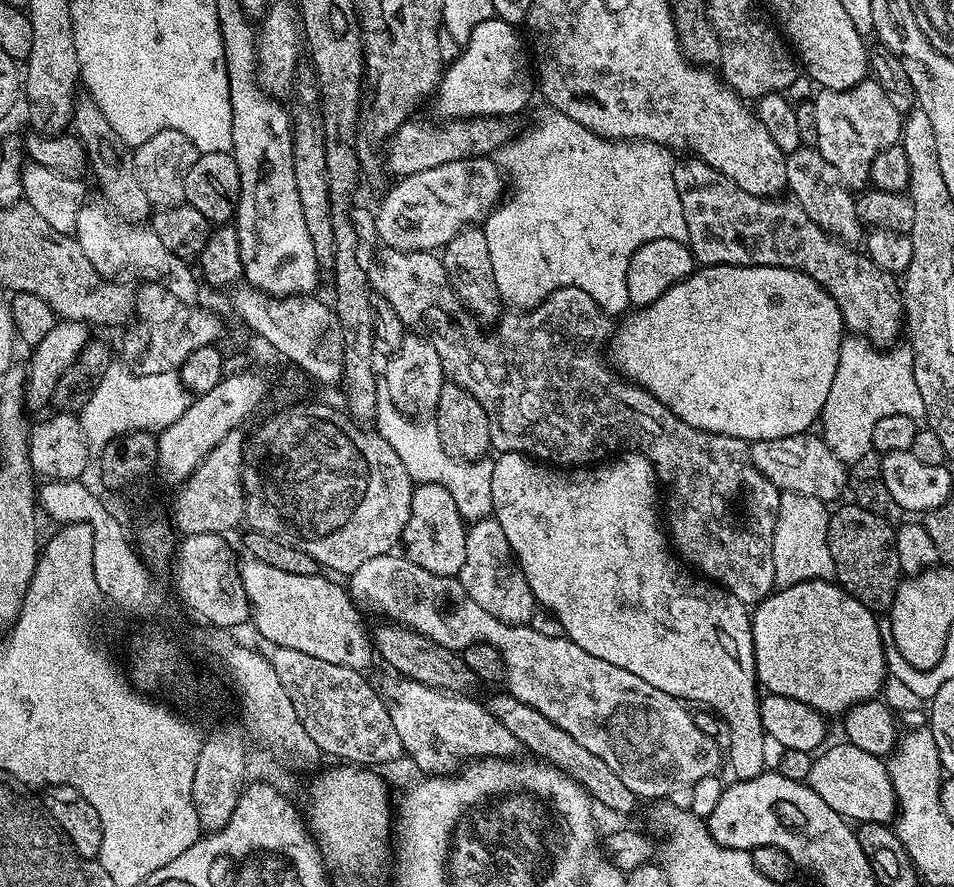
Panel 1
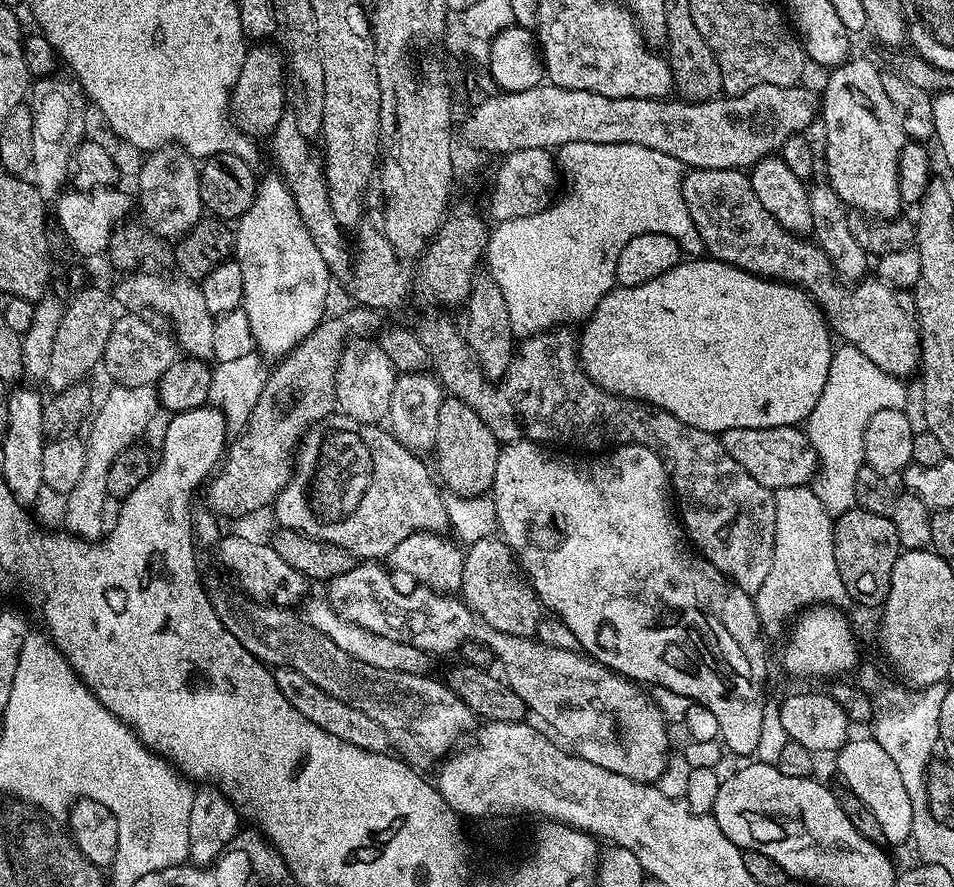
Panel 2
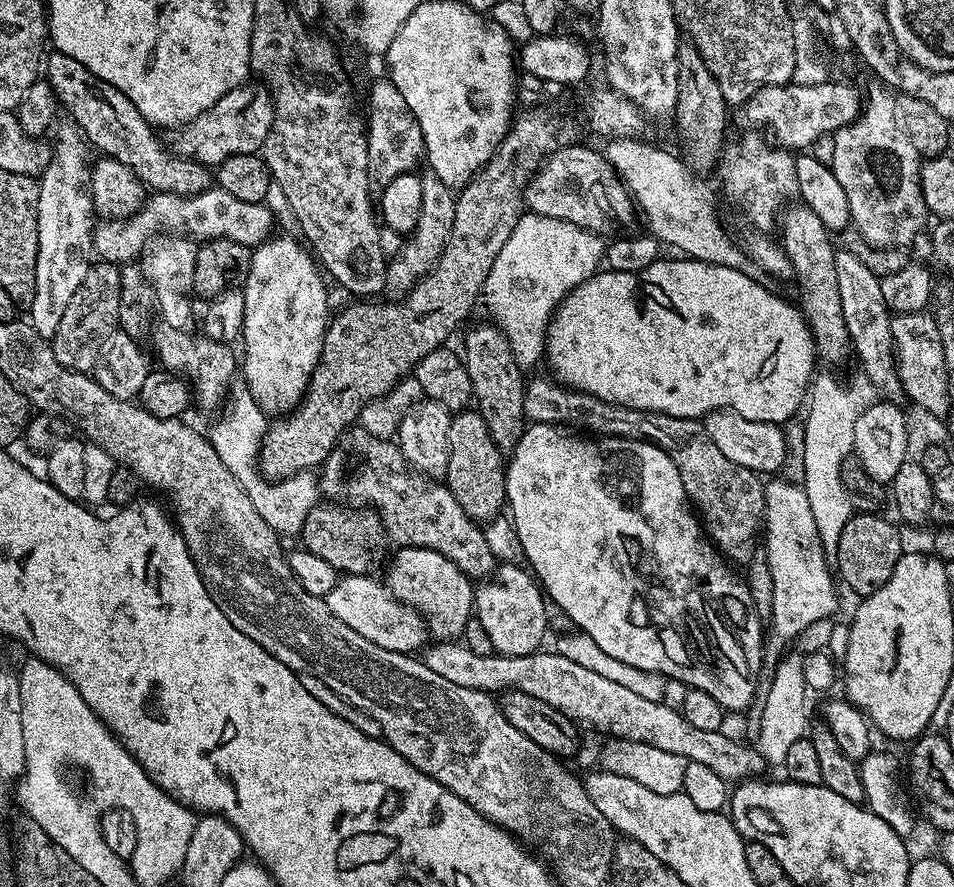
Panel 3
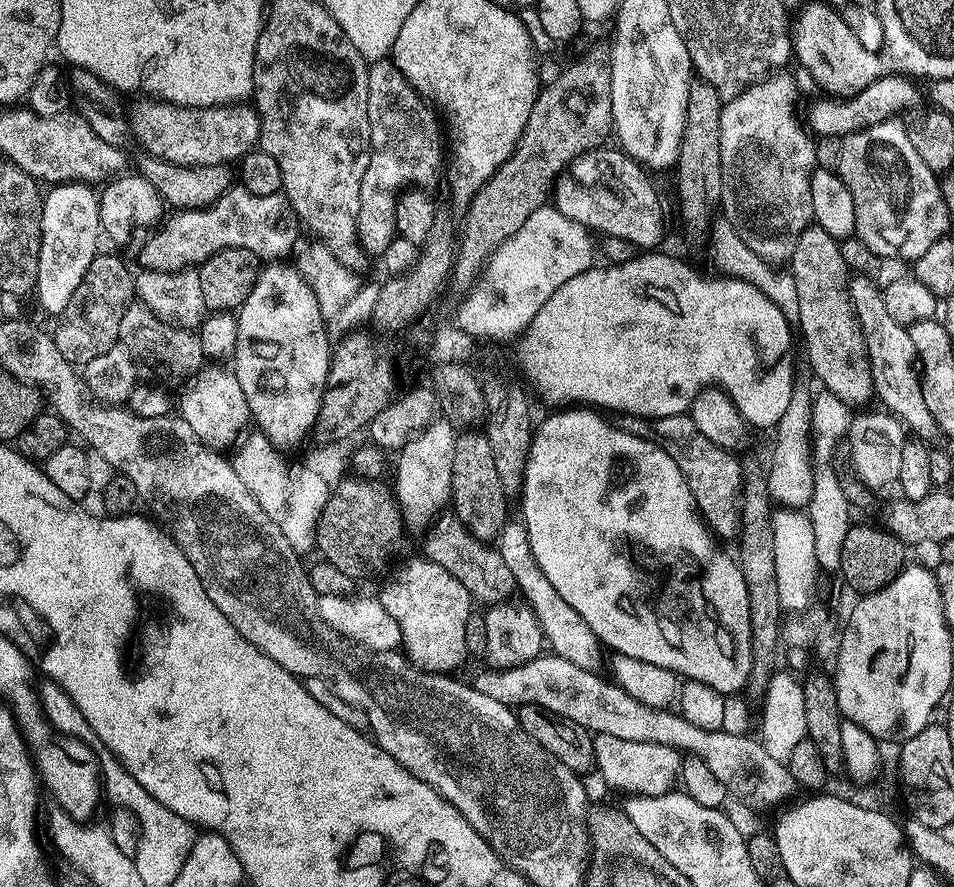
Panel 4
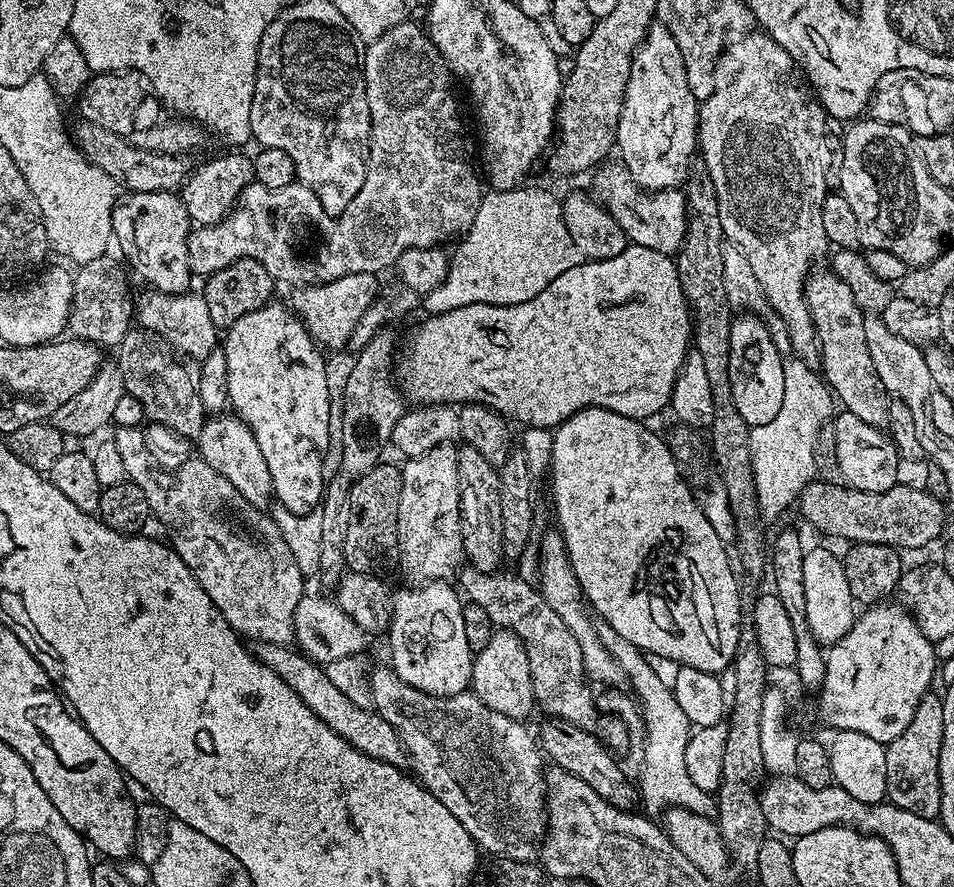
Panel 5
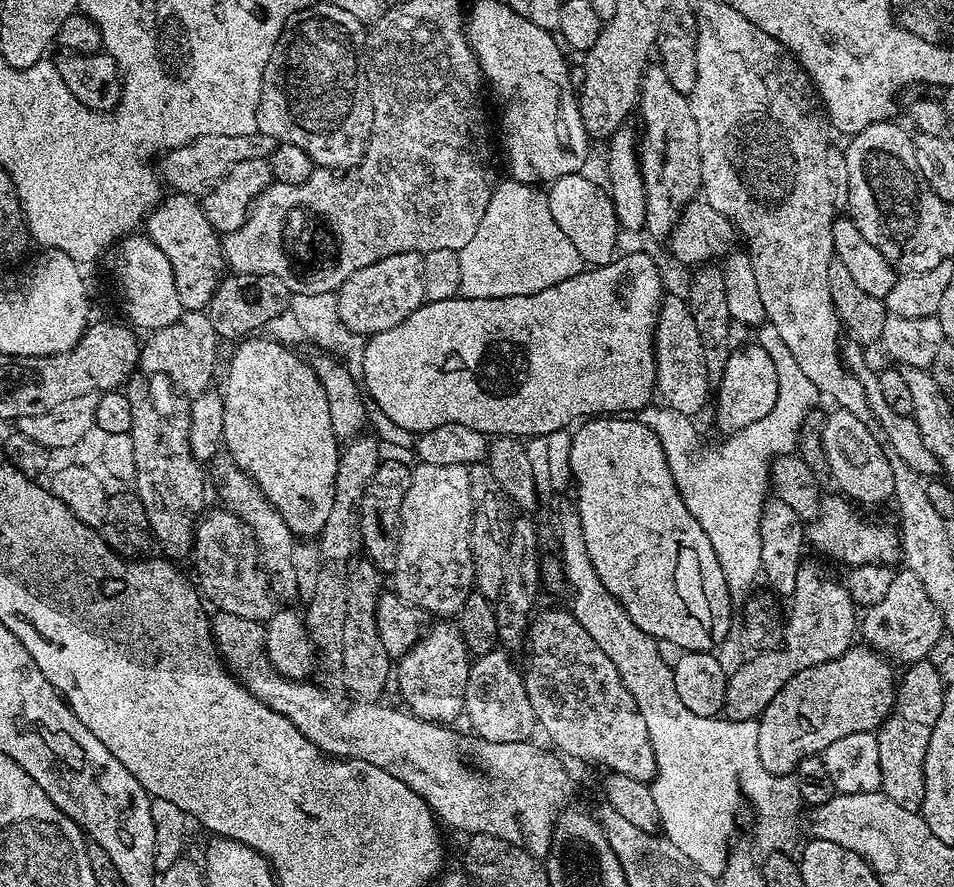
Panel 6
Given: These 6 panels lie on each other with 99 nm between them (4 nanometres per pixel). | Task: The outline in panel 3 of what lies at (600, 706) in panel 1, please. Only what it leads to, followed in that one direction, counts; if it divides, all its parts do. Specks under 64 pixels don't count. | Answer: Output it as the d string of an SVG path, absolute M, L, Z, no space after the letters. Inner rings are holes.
M341 575L326 597L330 614L346 622L346 626L362 634L362 638L370 638L374 646L382 646L382 650L412 654L423 649L430 636L424 617L409 604L402 604L394 599L392 593L381 581L379 584L378 581L372 579L376 578L371 575Z

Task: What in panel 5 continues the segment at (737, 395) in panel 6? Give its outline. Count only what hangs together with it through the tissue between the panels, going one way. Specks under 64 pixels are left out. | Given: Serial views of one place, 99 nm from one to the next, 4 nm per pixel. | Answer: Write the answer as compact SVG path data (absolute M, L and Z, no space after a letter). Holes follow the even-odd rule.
M740 314L732 321L730 330L730 378L736 409L749 426L770 422L782 405L783 366L785 357L780 355L770 330L757 316Z

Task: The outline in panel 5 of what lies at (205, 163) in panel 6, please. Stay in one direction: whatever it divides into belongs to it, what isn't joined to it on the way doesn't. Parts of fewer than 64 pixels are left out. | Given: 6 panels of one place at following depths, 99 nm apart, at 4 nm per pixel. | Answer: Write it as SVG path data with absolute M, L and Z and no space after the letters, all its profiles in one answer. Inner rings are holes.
M80 120L77 125L76 132L74 128L76 147L94 166L110 174L110 178L114 178L117 185L124 187L125 184L129 193L176 192L184 187L184 182L190 175L187 164L189 161L185 157L142 150L126 142L126 138L110 134L110 130L102 130L102 126L94 126L89 120Z

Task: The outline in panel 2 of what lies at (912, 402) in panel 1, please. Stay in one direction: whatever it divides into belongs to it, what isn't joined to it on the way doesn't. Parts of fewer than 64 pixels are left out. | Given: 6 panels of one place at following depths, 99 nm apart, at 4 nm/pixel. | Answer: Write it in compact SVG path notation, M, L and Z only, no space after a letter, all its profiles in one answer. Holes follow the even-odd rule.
M840 346L833 351L826 386L804 424L818 467L818 473L813 477L810 487L833 518L856 507L854 487L858 470L864 466L866 425L881 410L905 407L908 392L904 389L904 384L901 377L879 370L857 348Z

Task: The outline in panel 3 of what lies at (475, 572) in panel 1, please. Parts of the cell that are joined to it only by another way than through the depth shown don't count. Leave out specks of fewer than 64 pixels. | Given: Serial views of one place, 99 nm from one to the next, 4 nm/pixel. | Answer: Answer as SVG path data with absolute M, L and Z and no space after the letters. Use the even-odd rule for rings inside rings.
M516 562L501 563L474 588L475 619L482 622L492 643L493 653L502 656L529 656L532 652L541 651L543 644L540 643L548 632L549 605L546 597L531 571L520 566Z

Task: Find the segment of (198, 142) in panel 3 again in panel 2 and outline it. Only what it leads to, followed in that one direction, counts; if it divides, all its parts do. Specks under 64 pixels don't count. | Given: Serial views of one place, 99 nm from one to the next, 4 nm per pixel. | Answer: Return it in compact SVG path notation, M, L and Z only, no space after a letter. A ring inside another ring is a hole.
M260 42L255 46L249 47L244 53L242 70L238 74L236 89L232 92L230 101L230 120L235 127L239 128L245 136L249 138L271 137L275 132L278 122L286 115L286 105L289 103L289 93L284 93L284 76L286 80L286 60L282 55L281 49L276 48L272 42Z

